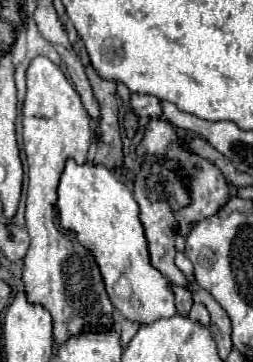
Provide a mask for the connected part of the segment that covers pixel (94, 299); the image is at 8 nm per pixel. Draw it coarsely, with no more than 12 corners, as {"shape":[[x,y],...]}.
{"shape":[[47,57],[27,69],[23,291],[63,345],[113,329],[99,267],[57,221],[91,119]]}

